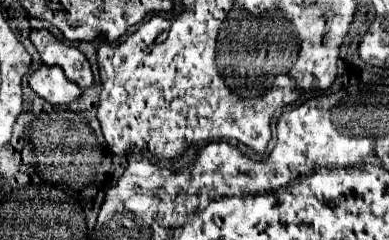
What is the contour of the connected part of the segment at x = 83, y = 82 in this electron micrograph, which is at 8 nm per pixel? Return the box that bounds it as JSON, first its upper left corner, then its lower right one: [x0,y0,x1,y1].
[30,29,94,89]

